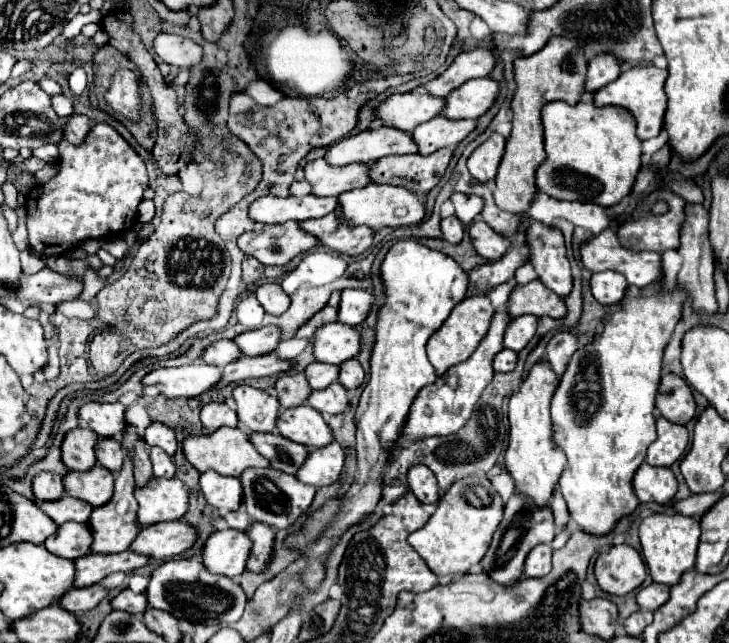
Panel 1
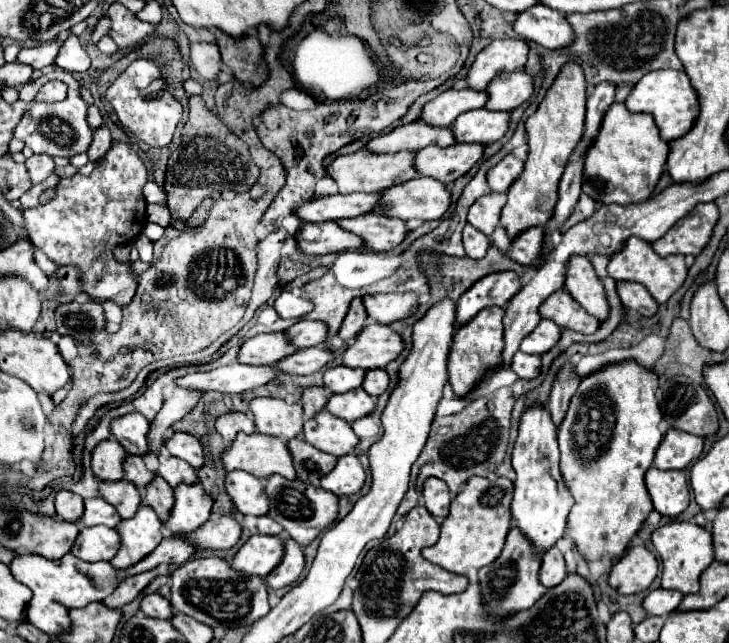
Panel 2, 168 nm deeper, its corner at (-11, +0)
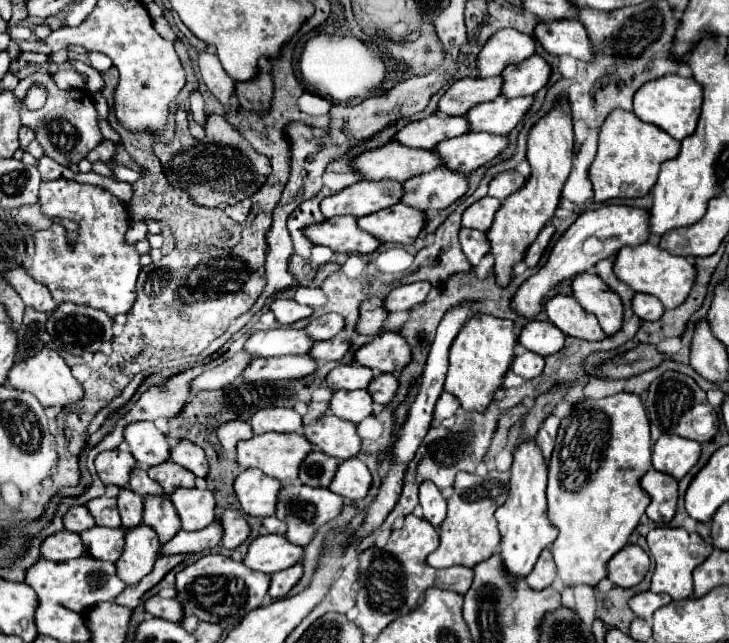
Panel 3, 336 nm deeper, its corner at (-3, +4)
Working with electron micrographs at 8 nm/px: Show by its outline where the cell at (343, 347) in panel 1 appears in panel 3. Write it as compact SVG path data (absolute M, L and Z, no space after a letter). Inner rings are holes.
M379 332L371 342L355 350L353 364L367 366L373 372L393 372L403 370L403 366L411 360L411 348L405 338L397 332Z

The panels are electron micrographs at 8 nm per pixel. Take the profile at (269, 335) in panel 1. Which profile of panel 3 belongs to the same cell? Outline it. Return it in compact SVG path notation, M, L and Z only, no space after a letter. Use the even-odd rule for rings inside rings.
M325 314L315 320L311 320L303 330L313 338L313 340L327 340L335 336L343 328L343 318L339 314Z

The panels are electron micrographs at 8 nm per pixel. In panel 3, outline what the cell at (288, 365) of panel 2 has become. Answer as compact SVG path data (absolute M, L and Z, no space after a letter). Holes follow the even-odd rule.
M335 336L335 338L323 340L323 342L315 342L313 348L307 352L307 356L313 358L317 364L323 364L323 362L331 362L331 360L341 360L347 350L349 350L349 340Z

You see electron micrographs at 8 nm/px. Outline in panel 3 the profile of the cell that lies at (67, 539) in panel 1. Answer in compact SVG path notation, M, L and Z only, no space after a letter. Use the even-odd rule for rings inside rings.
M93 526L81 532L81 540L87 546L87 554L97 560L115 562L123 552L123 528Z

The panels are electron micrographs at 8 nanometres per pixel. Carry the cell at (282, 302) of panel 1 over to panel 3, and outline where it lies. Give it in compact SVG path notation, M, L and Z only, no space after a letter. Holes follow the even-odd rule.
M283 298L273 300L269 308L273 310L279 324L291 324L291 322L297 322L297 320L313 314L311 306L301 306L295 300L283 300Z

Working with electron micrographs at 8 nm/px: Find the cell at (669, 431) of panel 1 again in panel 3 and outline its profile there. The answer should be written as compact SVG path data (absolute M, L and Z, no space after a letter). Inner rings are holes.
M661 434L653 446L653 468L681 480L701 454L699 442L675 434Z

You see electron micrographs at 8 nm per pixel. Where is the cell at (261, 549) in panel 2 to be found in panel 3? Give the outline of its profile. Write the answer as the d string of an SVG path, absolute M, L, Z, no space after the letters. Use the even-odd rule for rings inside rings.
M263 534L251 540L243 564L251 570L273 574L277 570L285 570L295 562L301 562L303 548L287 542L285 536L279 534Z

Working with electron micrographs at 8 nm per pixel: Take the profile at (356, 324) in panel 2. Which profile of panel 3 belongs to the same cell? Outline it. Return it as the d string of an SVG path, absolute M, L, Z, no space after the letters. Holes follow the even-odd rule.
M379 298L361 302L361 306L359 306L359 320L357 320L357 326L355 326L357 334L375 336L381 330L383 320L387 318L387 312L383 310L381 304L383 302Z

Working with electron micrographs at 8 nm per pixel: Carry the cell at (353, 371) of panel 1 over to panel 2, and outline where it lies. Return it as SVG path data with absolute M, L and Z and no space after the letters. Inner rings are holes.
M367 370L365 380L363 380L363 390L371 396L381 396L389 386L389 374L385 370Z

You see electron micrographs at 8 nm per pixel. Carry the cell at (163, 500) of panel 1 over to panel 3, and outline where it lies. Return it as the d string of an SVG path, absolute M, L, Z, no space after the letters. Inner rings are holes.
M177 488L171 502L181 518L181 530L201 530L215 520L215 498L209 490Z

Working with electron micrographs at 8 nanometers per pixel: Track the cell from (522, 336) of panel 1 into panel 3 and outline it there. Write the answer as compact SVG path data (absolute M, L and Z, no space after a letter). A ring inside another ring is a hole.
M533 320L525 324L519 332L519 344L539 356L555 354L563 348L565 334L553 326L549 320Z

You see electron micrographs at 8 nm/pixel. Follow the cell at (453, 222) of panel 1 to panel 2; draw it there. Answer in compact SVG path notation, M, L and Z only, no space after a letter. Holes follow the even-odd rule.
M467 224L465 230L463 230L463 246L465 246L467 256L471 256L473 260L479 260L487 254L491 244L489 244L489 238L483 232L479 232L479 230L475 230Z

